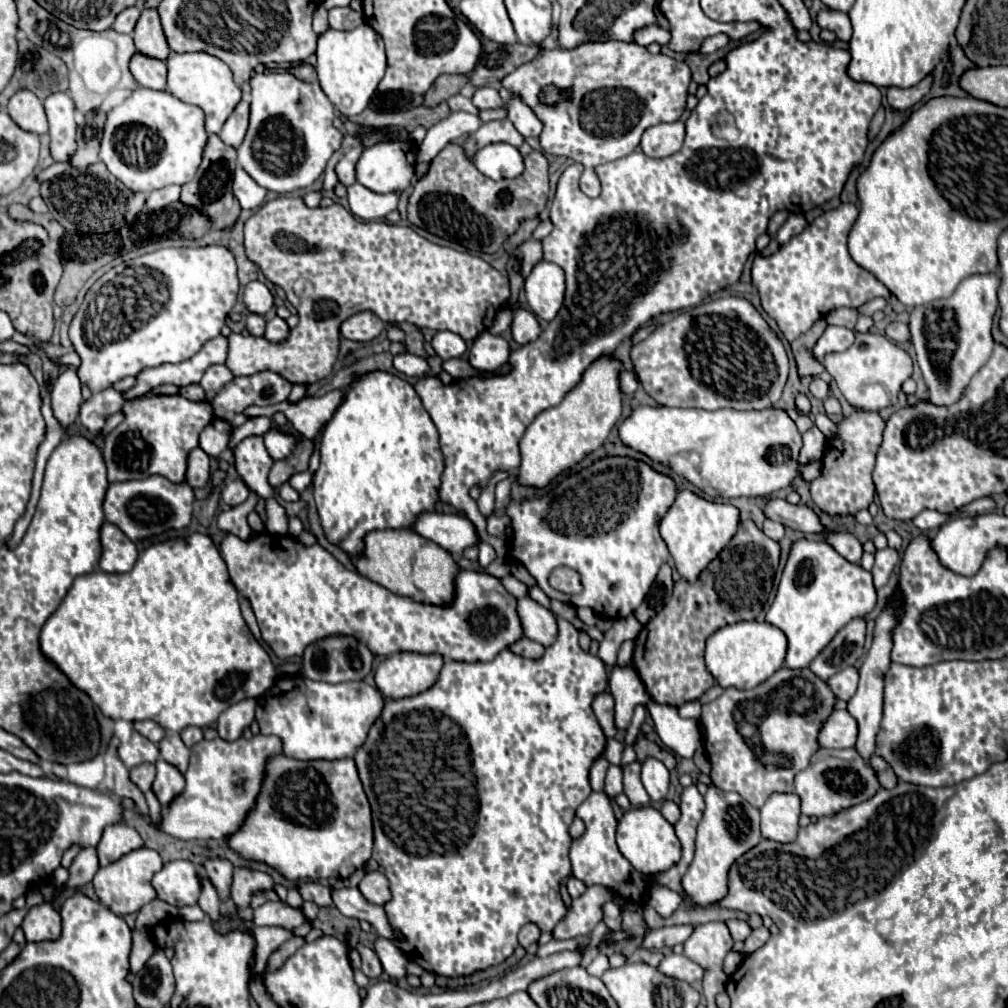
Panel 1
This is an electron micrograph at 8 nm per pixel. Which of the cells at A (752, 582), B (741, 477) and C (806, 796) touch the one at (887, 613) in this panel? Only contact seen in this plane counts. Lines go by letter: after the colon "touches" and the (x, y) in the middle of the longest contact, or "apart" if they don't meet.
A: apart
B: apart
C: touches (860, 754)

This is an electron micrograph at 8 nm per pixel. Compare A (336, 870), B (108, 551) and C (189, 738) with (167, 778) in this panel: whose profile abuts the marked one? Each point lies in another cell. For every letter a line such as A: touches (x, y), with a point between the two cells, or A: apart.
A: apart
B: apart
C: apart

